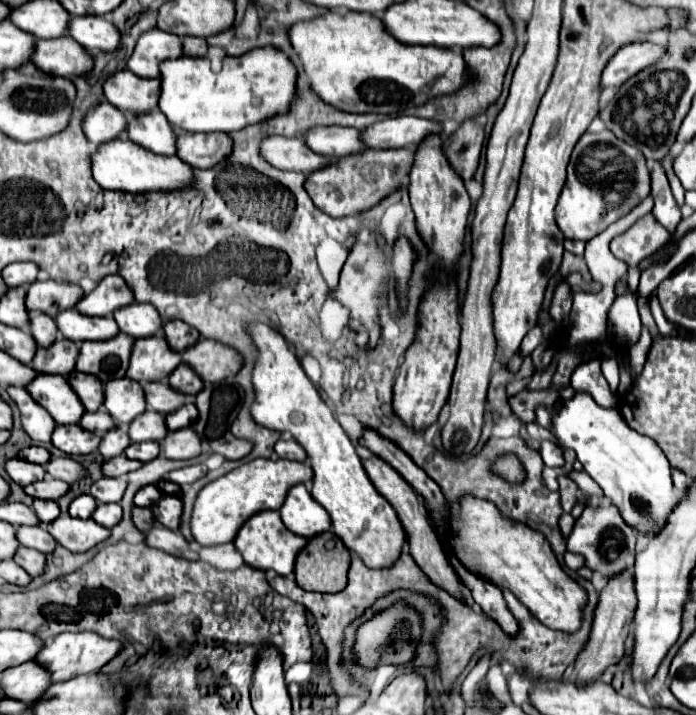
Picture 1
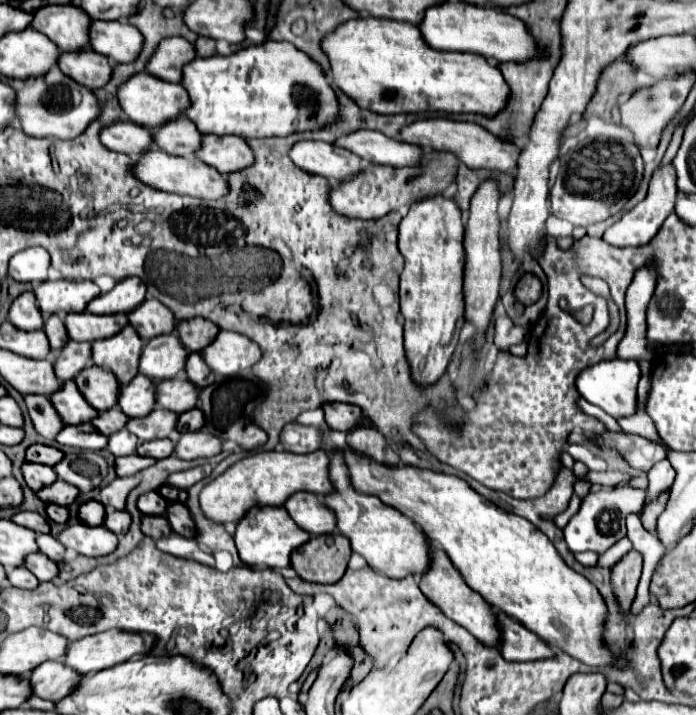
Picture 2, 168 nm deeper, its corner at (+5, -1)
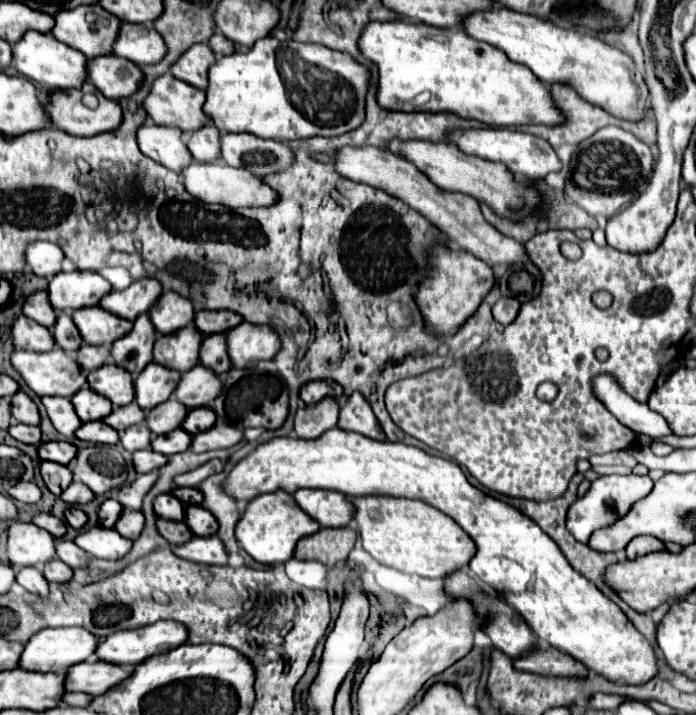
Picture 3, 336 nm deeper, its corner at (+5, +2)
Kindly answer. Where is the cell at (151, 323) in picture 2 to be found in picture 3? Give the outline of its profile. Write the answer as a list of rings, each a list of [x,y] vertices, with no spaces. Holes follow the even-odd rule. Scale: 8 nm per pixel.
[[[164,292],[148,310],[150,322],[158,334],[168,334],[178,328],[184,328],[194,318],[194,308],[190,300],[178,296],[176,292]]]

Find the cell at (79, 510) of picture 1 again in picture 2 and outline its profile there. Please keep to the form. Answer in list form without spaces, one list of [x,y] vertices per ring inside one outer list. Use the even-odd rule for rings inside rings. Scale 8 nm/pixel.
[[[86,501],[82,507],[80,507],[80,521],[94,527],[94,525],[102,525],[104,523],[104,515],[106,515],[106,509],[100,501]]]

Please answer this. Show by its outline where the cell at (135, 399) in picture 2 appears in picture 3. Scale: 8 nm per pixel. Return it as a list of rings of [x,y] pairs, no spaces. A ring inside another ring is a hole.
[[[150,362],[134,380],[138,406],[144,410],[152,410],[158,404],[166,402],[174,392],[178,378],[180,378],[178,372]]]

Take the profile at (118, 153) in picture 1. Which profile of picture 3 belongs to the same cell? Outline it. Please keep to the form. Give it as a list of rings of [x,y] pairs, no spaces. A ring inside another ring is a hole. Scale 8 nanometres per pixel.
[[[190,162],[184,170],[182,170],[182,184],[186,188],[186,192],[190,192],[192,196],[204,200],[204,202],[218,202],[230,208],[244,208],[244,206],[268,206],[276,200],[276,194],[272,192],[272,188],[268,188],[258,176],[252,176],[246,168],[230,168],[222,162],[208,162],[208,164],[200,164],[200,162]]]

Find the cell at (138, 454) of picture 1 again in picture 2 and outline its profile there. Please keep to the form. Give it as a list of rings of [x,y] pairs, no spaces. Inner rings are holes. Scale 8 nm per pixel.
[[[172,439],[146,441],[146,443],[140,443],[138,453],[140,453],[140,455],[146,455],[146,457],[154,457],[154,459],[170,457],[170,455],[174,453],[174,441],[172,441]]]

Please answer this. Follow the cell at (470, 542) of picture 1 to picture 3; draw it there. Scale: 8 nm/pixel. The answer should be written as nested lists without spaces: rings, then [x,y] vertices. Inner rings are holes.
[[[332,428],[324,432],[316,440],[300,440],[300,438],[272,438],[260,444],[254,452],[242,458],[226,480],[220,484],[226,494],[236,498],[238,502],[248,502],[260,494],[284,490],[288,494],[300,488],[322,488],[322,490],[336,490],[346,496],[366,496],[366,494],[386,494],[386,496],[402,496],[402,498],[416,498],[422,500],[446,516],[450,516],[476,544],[476,554],[468,562],[472,574],[480,578],[480,582],[494,590],[506,604],[516,608],[516,612],[526,620],[532,628],[536,638],[548,646],[558,648],[564,654],[580,660],[586,668],[602,674],[612,682],[624,684],[644,684],[652,676],[656,676],[656,652],[650,642],[630,624],[626,614],[608,598],[604,596],[588,578],[580,576],[568,560],[564,560],[556,542],[528,516],[524,516],[514,506],[492,498],[472,486],[462,468],[444,458],[428,456],[420,448],[404,446],[396,442],[376,442],[356,432],[346,432],[340,428]]]

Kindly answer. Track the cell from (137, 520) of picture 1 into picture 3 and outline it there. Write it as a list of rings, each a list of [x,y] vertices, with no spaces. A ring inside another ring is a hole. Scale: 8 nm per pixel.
[[[156,518],[156,530],[160,532],[160,536],[164,536],[170,544],[184,544],[192,532],[190,528],[180,520],[164,520],[164,518]]]

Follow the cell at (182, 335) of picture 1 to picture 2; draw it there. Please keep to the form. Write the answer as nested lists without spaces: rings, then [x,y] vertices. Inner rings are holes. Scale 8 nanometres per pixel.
[[[192,317],[186,321],[178,321],[178,335],[180,341],[190,349],[190,351],[202,351],[212,343],[212,339],[218,335],[218,325],[202,319],[202,317]]]

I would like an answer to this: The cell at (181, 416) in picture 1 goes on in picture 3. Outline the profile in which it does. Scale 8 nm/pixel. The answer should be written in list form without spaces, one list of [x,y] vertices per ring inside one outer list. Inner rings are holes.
[[[192,408],[188,410],[184,422],[182,422],[182,428],[188,432],[188,434],[196,434],[196,432],[204,432],[208,428],[212,428],[216,416],[212,412],[212,408]]]

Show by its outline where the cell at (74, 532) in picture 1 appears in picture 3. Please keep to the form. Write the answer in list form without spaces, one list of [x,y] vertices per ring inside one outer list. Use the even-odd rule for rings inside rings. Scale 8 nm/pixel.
[[[94,526],[86,532],[80,532],[74,538],[74,544],[90,556],[104,560],[118,560],[132,548],[132,540],[126,540],[114,528],[104,526]]]

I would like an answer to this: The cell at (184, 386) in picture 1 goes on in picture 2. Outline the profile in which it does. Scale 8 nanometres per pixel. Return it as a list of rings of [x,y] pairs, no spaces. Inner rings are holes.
[[[192,353],[188,357],[188,363],[186,363],[186,375],[192,383],[196,383],[198,387],[208,387],[214,383],[214,373],[210,371],[210,367],[204,363],[204,357],[202,353]]]

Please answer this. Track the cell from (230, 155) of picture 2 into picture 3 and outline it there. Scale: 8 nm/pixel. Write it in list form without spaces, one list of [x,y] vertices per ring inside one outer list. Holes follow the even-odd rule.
[[[224,134],[220,144],[222,162],[246,168],[256,176],[272,174],[292,164],[292,150],[282,142],[262,140],[252,134]]]

